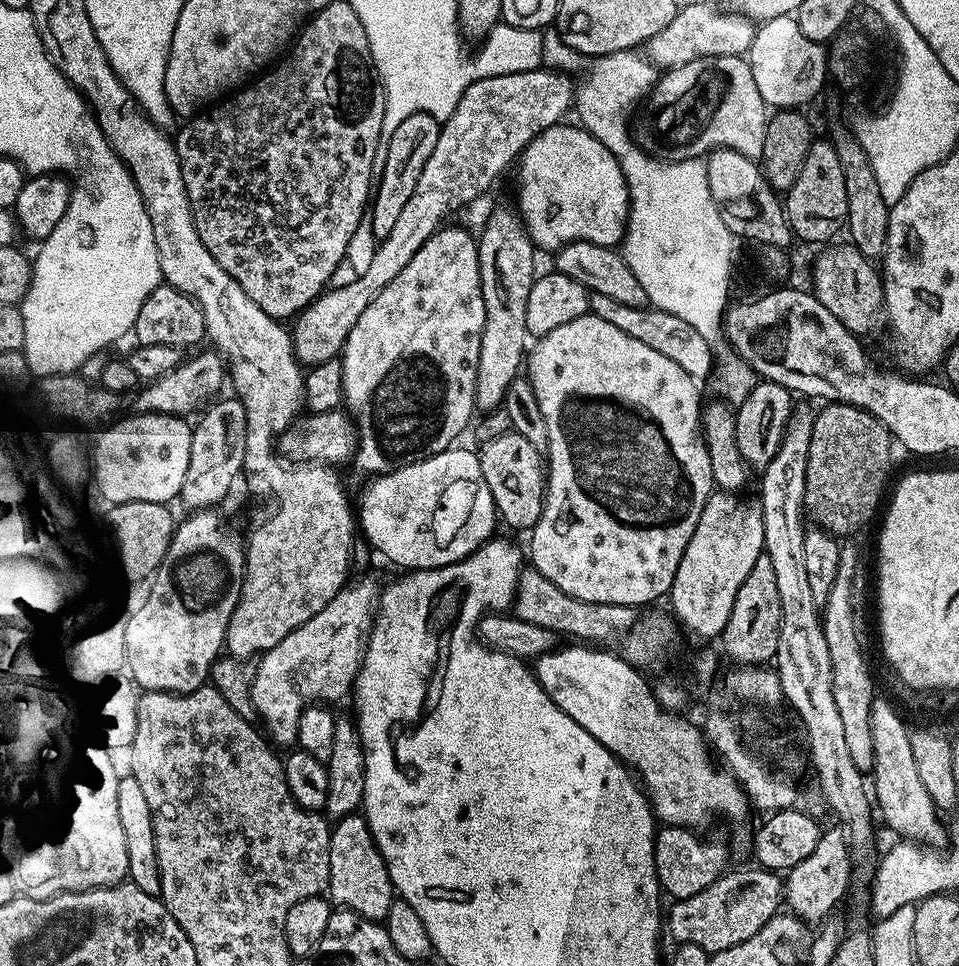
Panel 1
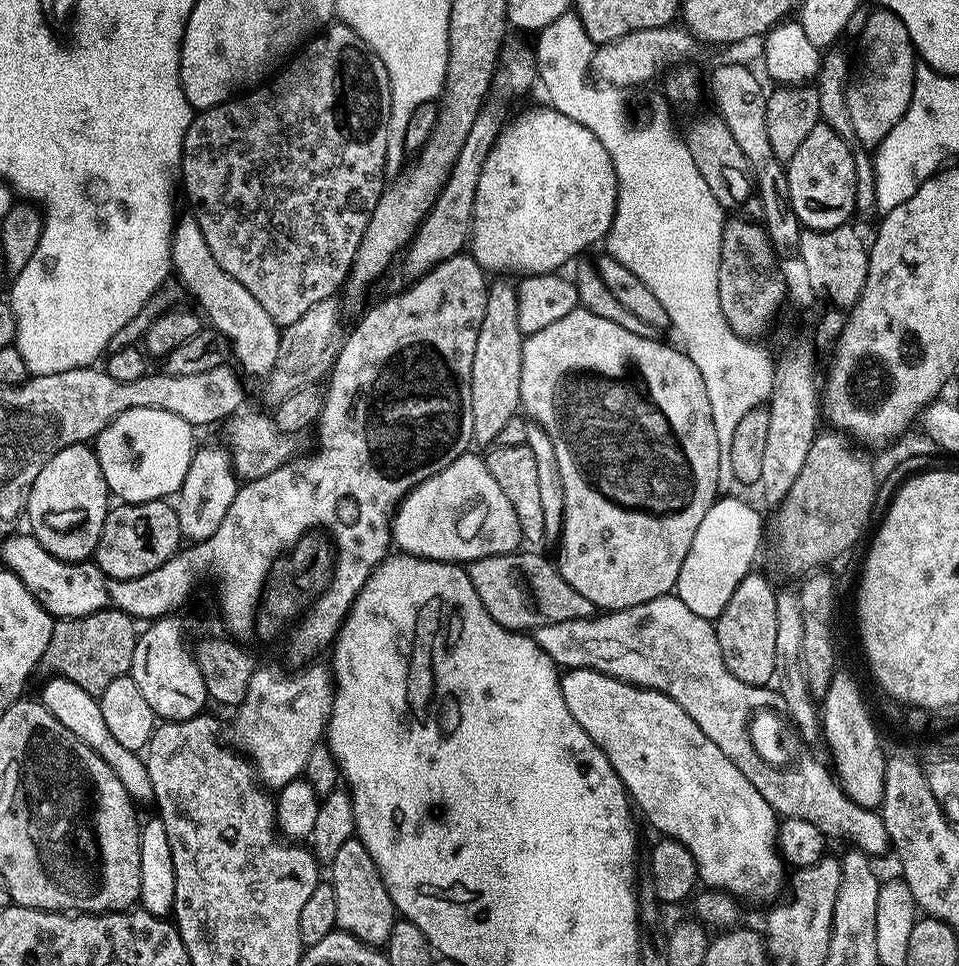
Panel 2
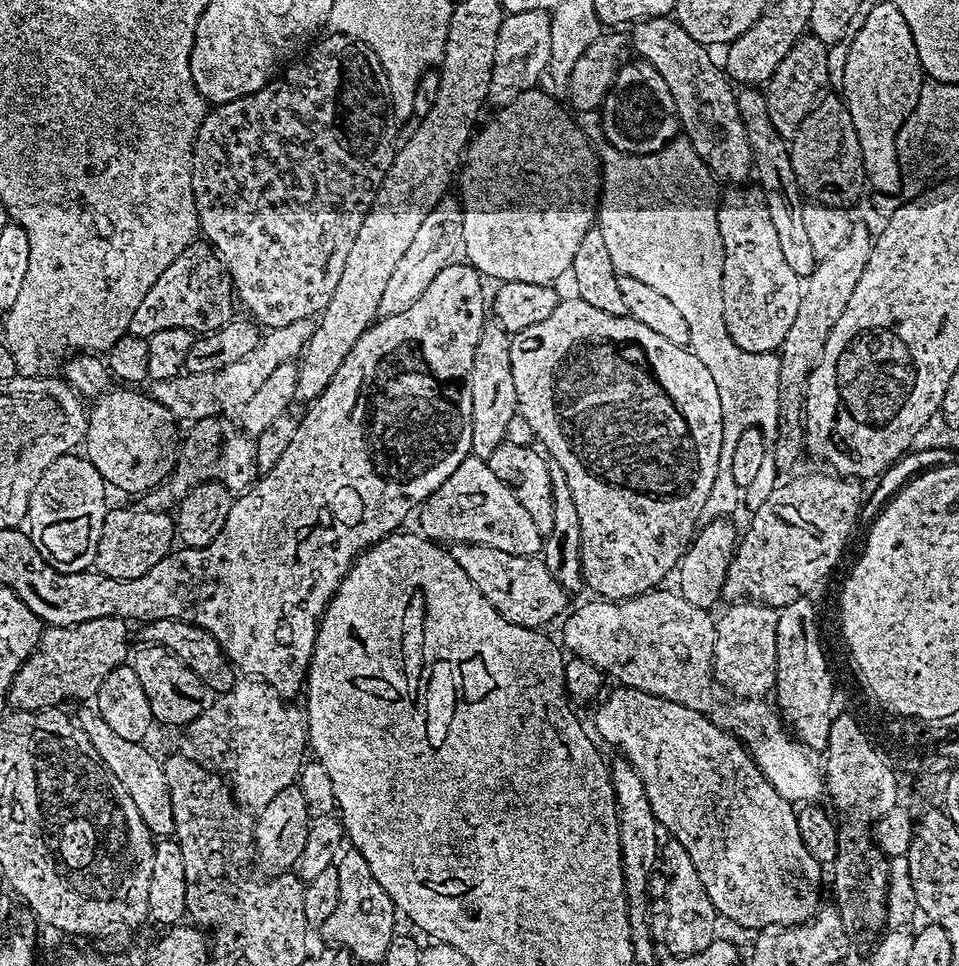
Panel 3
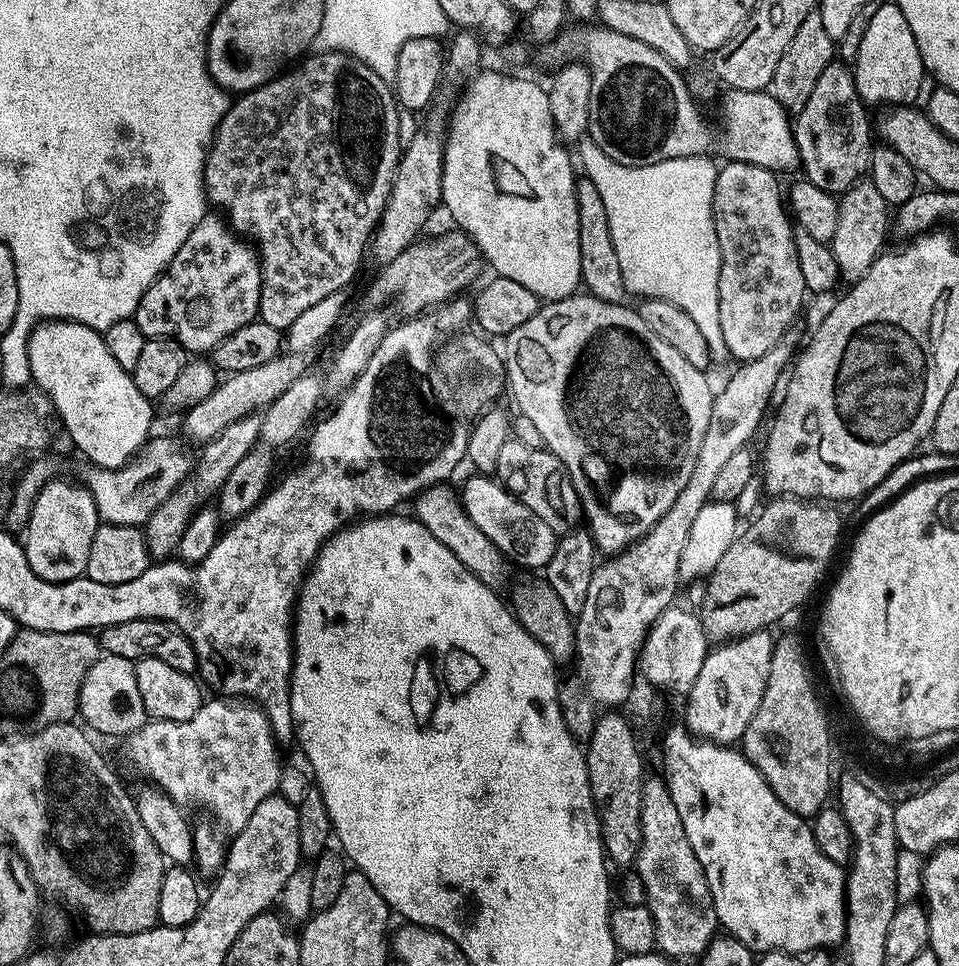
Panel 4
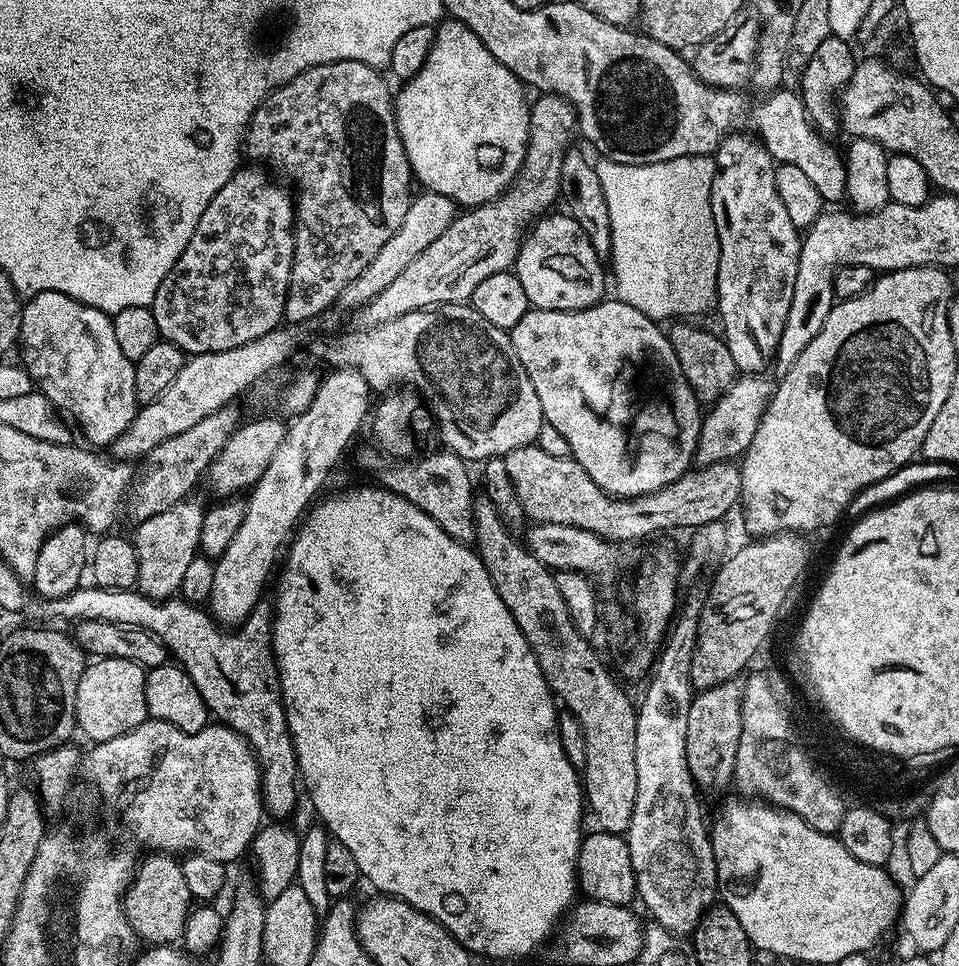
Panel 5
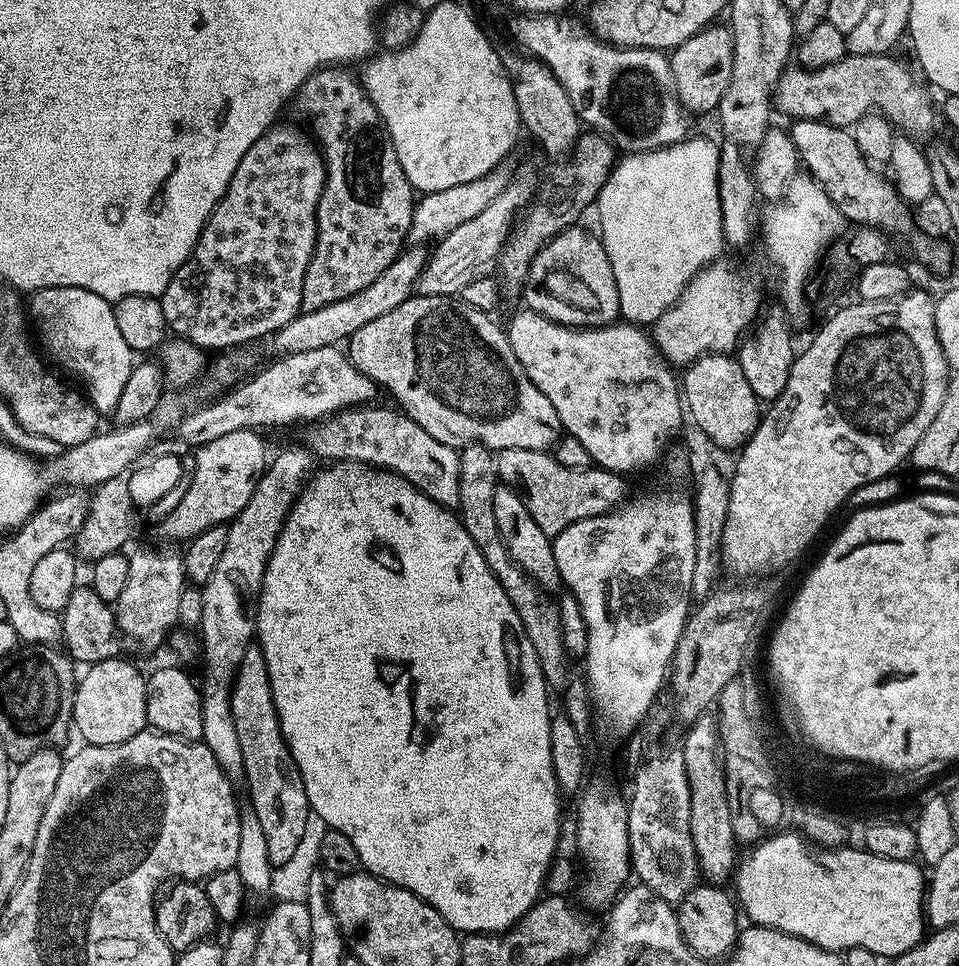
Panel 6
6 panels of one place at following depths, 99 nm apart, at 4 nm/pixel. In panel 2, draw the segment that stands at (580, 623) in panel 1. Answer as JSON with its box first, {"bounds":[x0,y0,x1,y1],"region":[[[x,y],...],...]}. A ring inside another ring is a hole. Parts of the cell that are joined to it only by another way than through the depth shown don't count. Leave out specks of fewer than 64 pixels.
{"bounds":[466,550,593,630],"region":[[[517,550],[504,556],[487,556],[471,561],[466,571],[482,606],[503,628],[535,630],[550,622],[566,622],[593,615],[590,598],[582,598],[555,566],[551,559],[539,556],[539,551]]]}

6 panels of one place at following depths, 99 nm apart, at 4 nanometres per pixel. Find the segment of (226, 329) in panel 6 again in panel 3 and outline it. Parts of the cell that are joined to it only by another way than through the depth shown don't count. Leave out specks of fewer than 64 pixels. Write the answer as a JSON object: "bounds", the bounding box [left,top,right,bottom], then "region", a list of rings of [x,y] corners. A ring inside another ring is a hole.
{"bounds":[126,242,234,338],"region":[[[193,242],[185,252],[178,254],[178,258],[174,258],[174,262],[170,262],[170,266],[162,270],[160,276],[155,277],[152,283],[145,287],[144,296],[141,300],[137,300],[135,308],[131,309],[126,328],[131,335],[145,338],[158,334],[158,330],[175,328],[190,330],[194,334],[213,332],[233,319],[232,300],[234,304],[234,285],[227,265],[220,259],[220,255],[214,251],[211,244]]]}

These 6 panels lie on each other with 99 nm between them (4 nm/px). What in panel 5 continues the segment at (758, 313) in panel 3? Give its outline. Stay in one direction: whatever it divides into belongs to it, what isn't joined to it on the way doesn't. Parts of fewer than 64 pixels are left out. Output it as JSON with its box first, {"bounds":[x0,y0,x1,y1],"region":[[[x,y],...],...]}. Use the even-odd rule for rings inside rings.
{"bounds":[710,138,802,374],"region":[[[725,138],[714,153],[716,173],[712,179],[712,189],[710,190],[710,210],[714,218],[714,226],[718,234],[718,246],[720,247],[718,274],[716,275],[716,299],[714,304],[717,309],[720,307],[720,320],[724,323],[722,339],[724,345],[730,350],[730,358],[734,358],[737,369],[744,374],[760,374],[767,369],[764,368],[767,364],[771,365],[775,361],[776,347],[780,345],[780,339],[782,338],[782,326],[786,326],[786,314],[790,314],[790,298],[794,298],[794,280],[798,278],[798,258],[800,257],[802,236],[794,226],[794,222],[790,222],[790,214],[786,214],[786,206],[782,206],[782,198],[776,189],[776,169],[772,156],[766,151],[759,139],[732,139]]]}

